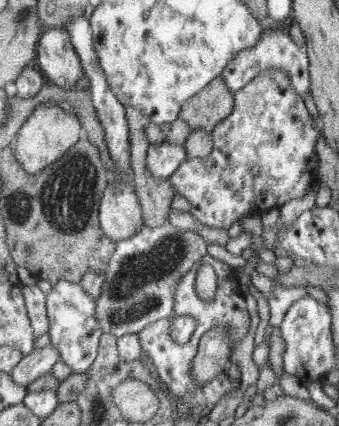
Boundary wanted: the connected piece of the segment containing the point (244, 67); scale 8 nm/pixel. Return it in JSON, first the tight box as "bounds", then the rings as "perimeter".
{"bounds":[222,30,312,98],"perimeter":[[[274,30],[271,34],[263,34],[263,38],[261,38],[258,46],[243,50],[242,53],[237,54],[222,73],[222,76],[225,79],[225,83],[227,83],[227,87],[231,88],[231,91],[235,93],[254,81],[259,73],[277,68],[277,70],[283,70],[283,72],[289,74],[295,90],[304,98],[311,91],[312,86],[310,59],[308,58],[307,50],[307,46],[301,47],[299,44],[295,44],[289,34],[282,34],[280,31]]]}

